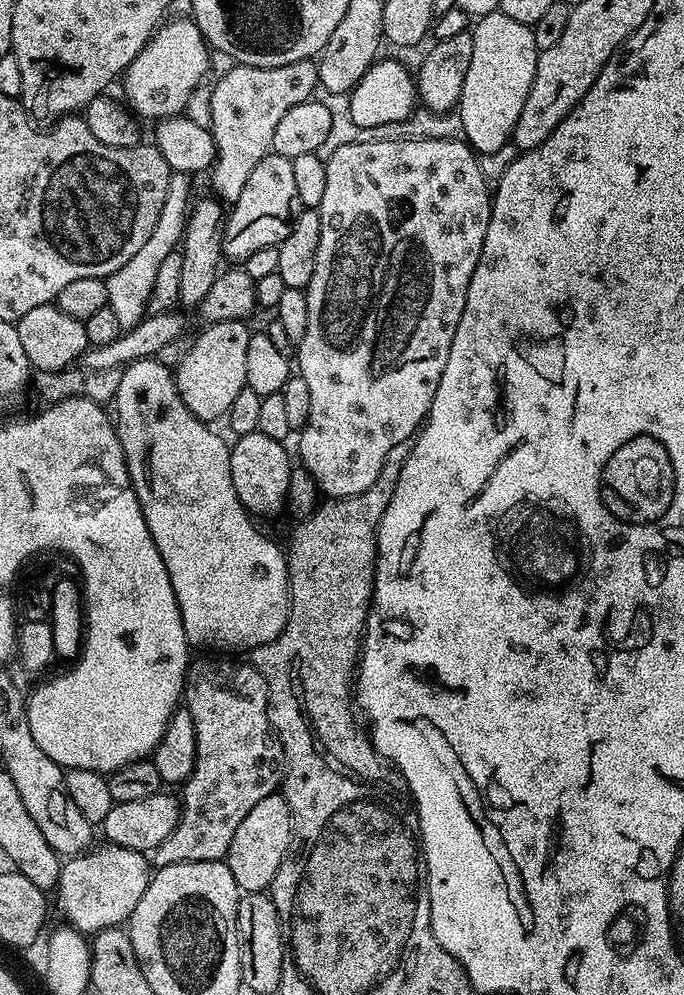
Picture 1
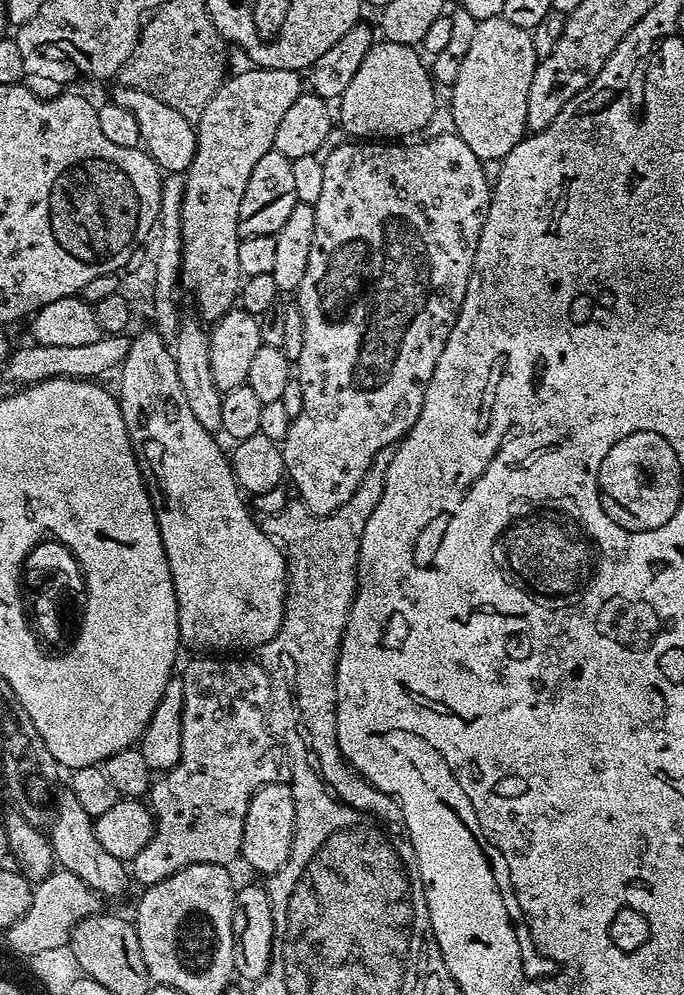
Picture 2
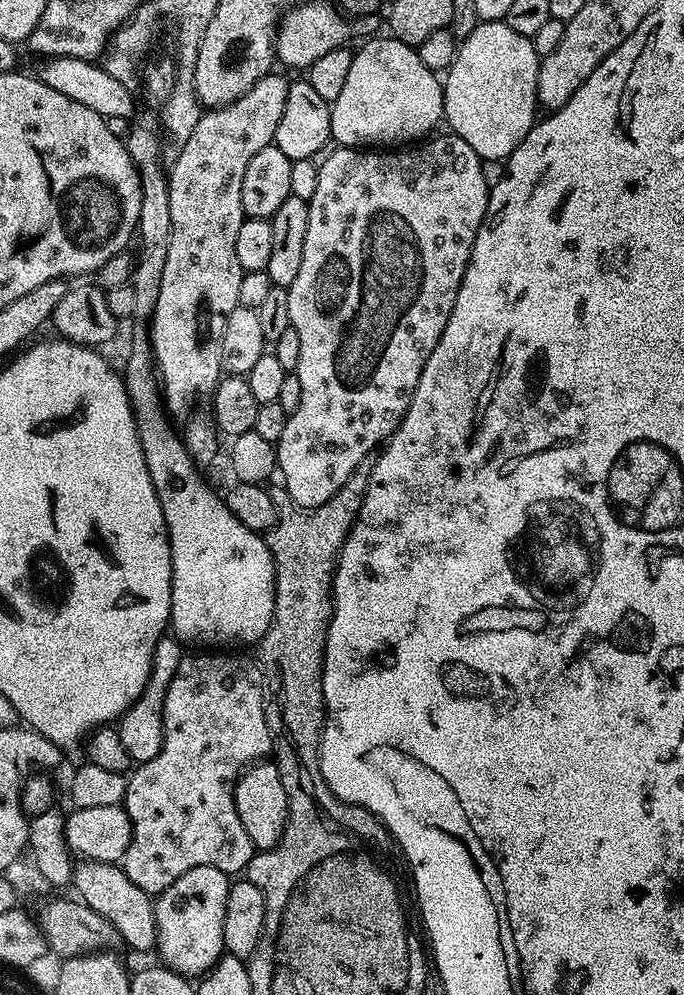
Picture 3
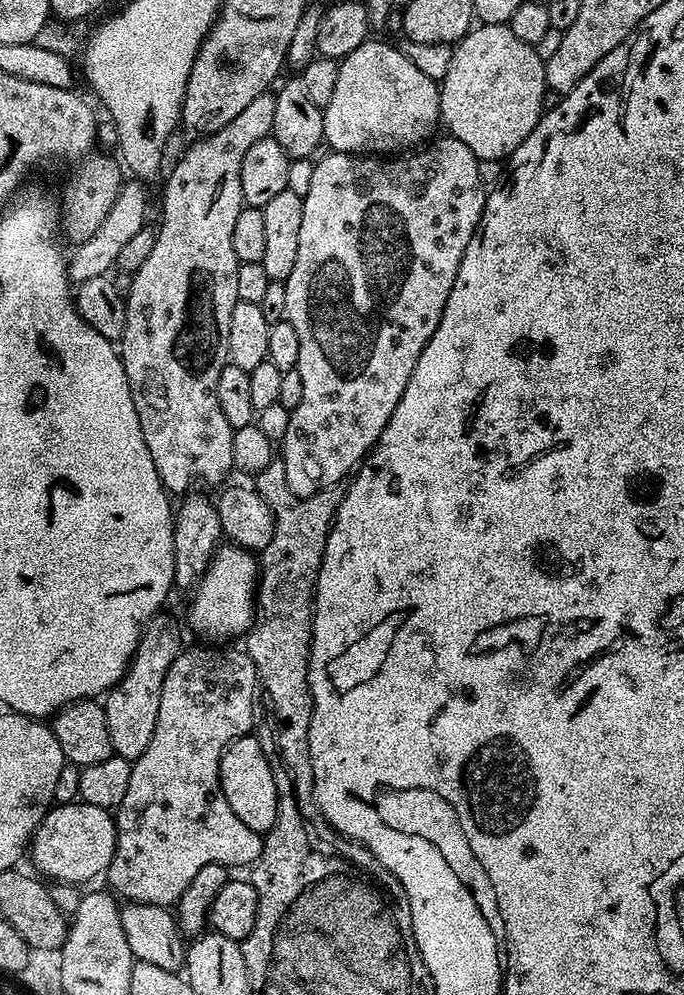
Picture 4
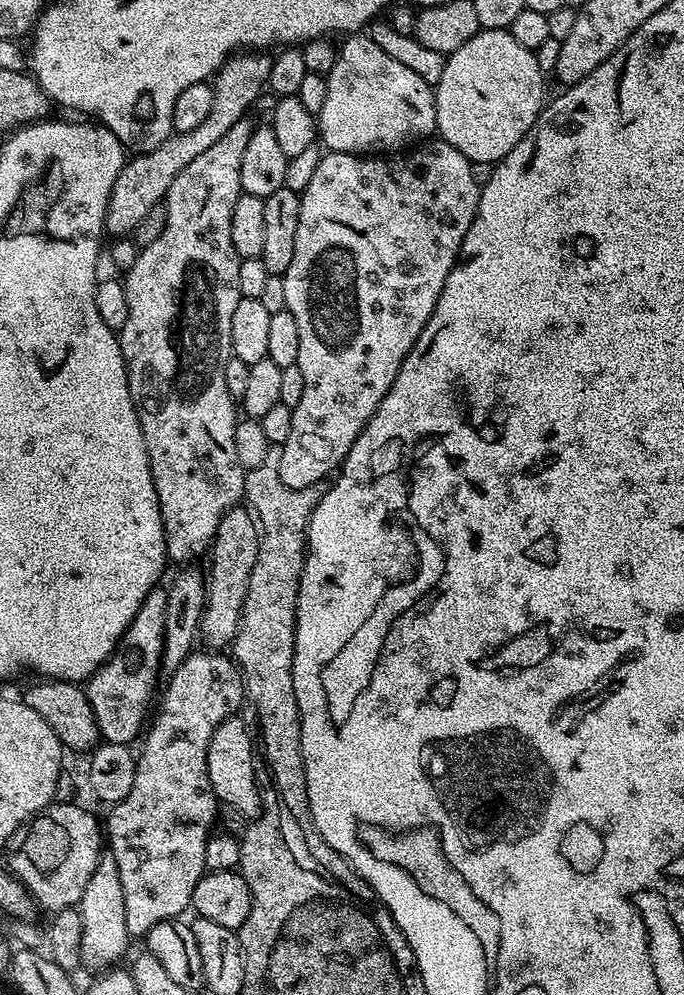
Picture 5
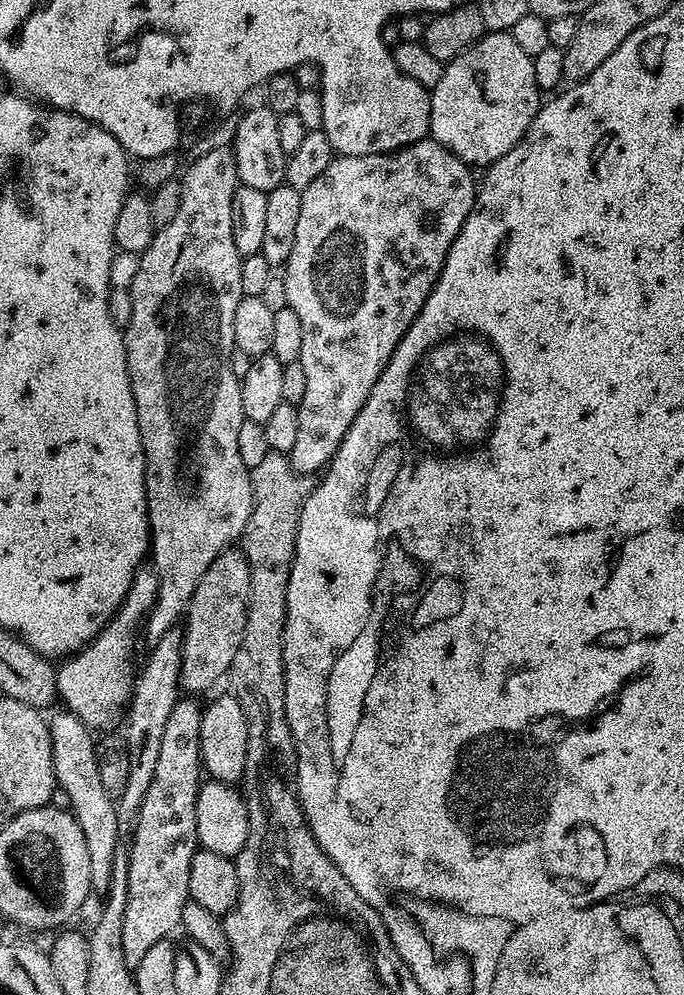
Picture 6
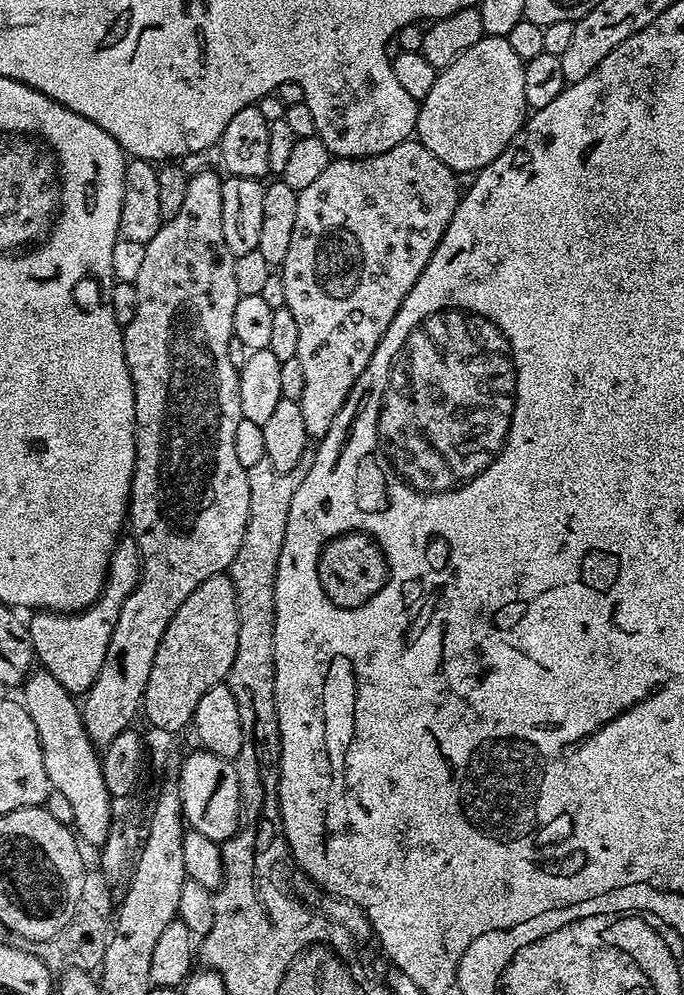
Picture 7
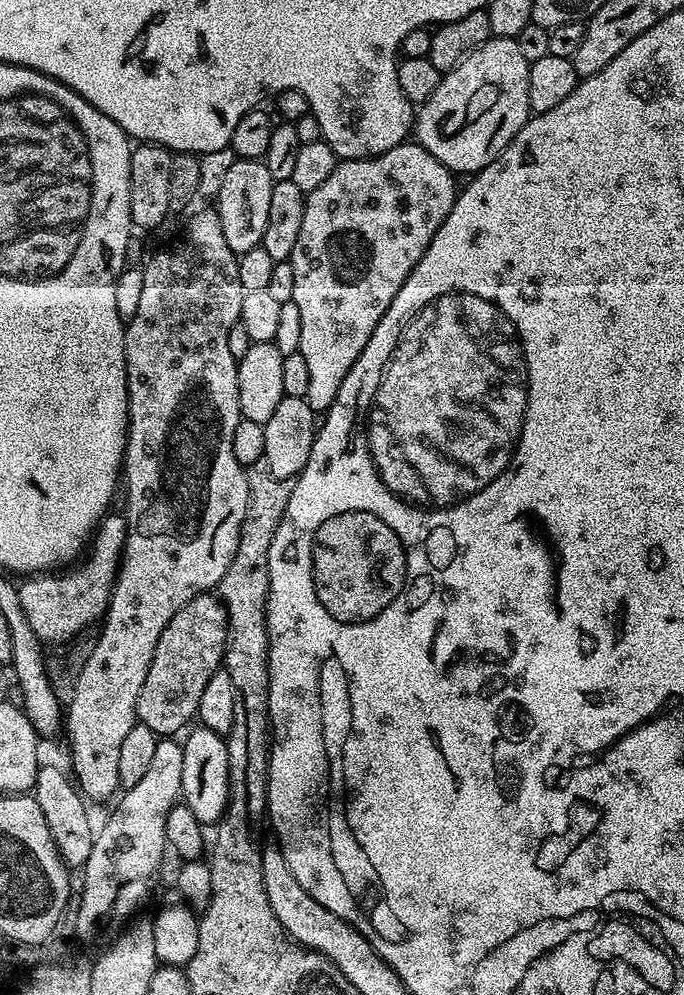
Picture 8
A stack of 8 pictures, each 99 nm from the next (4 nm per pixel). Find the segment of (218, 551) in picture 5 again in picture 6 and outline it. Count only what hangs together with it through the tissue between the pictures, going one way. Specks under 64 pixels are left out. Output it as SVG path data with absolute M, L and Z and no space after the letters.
M236 546L224 549L199 579L182 626L181 670L179 687L188 694L202 692L222 680L233 664L242 642L249 596L249 564Z

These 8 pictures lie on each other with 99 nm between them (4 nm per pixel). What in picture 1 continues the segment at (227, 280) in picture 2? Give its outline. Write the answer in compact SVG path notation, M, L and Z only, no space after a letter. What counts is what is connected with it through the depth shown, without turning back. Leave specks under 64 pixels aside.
M317 61L290 62L277 68L259 68L249 64L236 64L230 71L211 85L210 122L213 142L216 143L216 159L210 176L212 188L224 202L234 202L246 186L246 178L262 158L272 152L274 129L286 115L286 110L298 106L298 102L309 99L320 83Z

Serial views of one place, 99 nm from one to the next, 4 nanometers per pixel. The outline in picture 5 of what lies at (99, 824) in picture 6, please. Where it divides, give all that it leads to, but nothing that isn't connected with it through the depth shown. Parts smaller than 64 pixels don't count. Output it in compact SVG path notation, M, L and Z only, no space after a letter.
M110 850L101 851L98 866L94 866L94 874L90 874L86 890L82 890L78 907L82 914L81 965L95 970L108 970L119 965L130 937L126 926L126 898L122 898L122 878L118 878L118 862L114 862Z

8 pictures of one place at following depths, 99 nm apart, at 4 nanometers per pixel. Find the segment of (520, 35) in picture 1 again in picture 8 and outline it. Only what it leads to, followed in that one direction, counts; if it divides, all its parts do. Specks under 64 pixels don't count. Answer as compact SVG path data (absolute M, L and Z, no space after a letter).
M493 38L454 68L449 68L440 78L438 90L422 105L414 116L414 136L423 148L438 162L442 162L454 174L481 172L494 158L506 150L506 146L530 118L528 106L528 60L522 58L515 38Z

